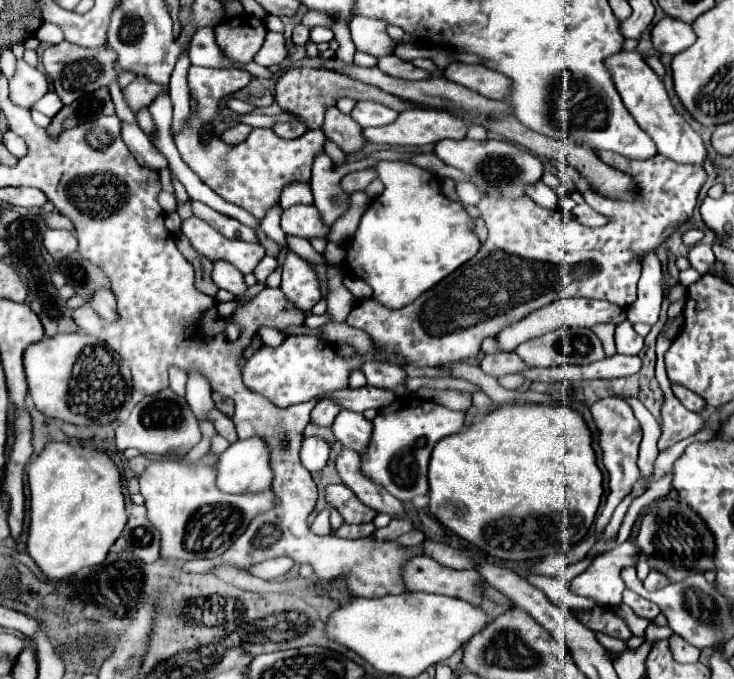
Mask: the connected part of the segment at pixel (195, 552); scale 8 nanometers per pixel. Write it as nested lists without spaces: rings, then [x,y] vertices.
[[[206,455],[196,465],[186,465],[182,459],[152,461],[140,475],[140,493],[144,497],[146,517],[160,531],[160,557],[162,559],[216,559],[220,557],[248,527],[248,523],[274,507],[274,493],[268,489],[256,495],[228,495],[216,489],[216,459]]]

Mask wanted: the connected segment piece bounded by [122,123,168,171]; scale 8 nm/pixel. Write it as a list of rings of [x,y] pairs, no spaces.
[[[122,123],[122,141],[130,149],[130,153],[138,161],[138,165],[154,169],[154,171],[162,171],[168,167],[166,157],[150,143],[148,135],[138,125]]]

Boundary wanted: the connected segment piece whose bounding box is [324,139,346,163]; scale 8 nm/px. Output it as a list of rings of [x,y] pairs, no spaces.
[[[326,140],[324,151],[331,157],[335,163],[346,162],[345,153],[332,141]]]

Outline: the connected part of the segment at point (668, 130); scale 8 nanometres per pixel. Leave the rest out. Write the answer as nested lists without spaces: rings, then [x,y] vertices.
[[[622,51],[612,57],[610,61],[610,77],[614,81],[614,87],[618,87],[618,93],[626,105],[626,109],[632,113],[640,129],[644,129],[652,141],[658,147],[658,153],[664,157],[670,157],[676,163],[686,165],[704,165],[708,159],[706,145],[702,137],[674,111],[664,85],[660,77],[646,65],[640,53],[636,51]]]

